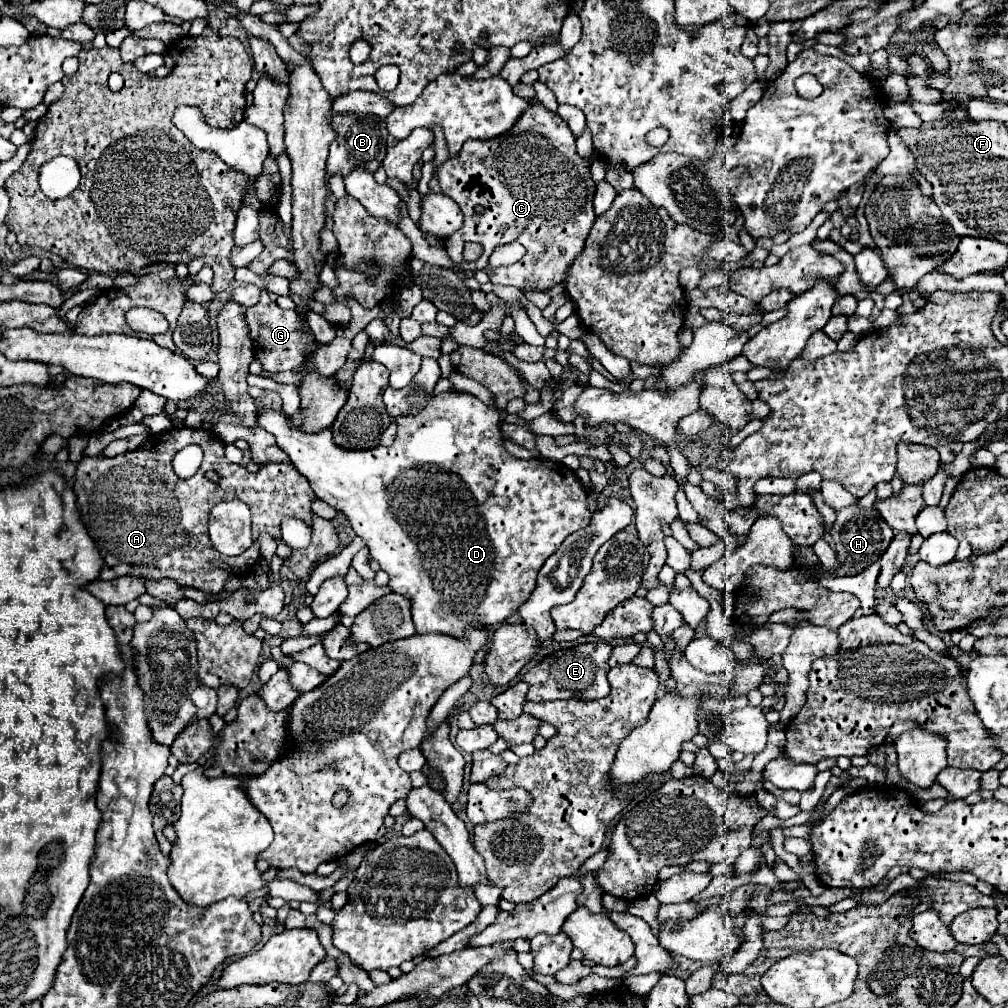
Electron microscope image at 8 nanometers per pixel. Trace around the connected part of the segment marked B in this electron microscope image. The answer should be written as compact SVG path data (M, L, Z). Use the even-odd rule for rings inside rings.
M337 114L331 120L331 128L337 132L337 138L331 144L327 174L339 174L345 178L355 168L375 172L381 166L383 156L387 152L387 136L389 136L385 128L385 118L379 118L375 114Z

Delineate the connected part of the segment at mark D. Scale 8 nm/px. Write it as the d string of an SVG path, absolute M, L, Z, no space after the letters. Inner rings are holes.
M457 390L441 392L433 396L419 414L399 416L395 418L395 422L399 426L397 438L389 448L377 446L373 450L343 450L333 442L329 428L319 430L319 432L305 432L295 426L291 416L273 408L263 408L257 416L257 424L275 436L277 446L287 452L287 456L291 458L291 464L309 480L315 496L327 502L329 506L333 506L335 510L339 510L349 520L357 536L367 540L371 556L379 562L381 570L389 574L389 588L411 602L411 614L413 614L413 624L415 624L417 634L437 632L437 634L447 634L453 638L463 638L469 626L495 626L495 624L505 622L511 614L519 610L519 606L523 606L529 600L531 592L537 586L537 572L543 566L543 560L547 560L547 556L551 556L551 552L555 552L555 548L559 548L559 544L563 544L563 540L569 534L589 526L593 512L587 504L587 496L589 496L587 490L583 488L577 474L561 462L553 464L539 458L521 460L521 458L511 456L503 446L503 436L497 426L497 410L493 406L487 406L473 394L457 392Z

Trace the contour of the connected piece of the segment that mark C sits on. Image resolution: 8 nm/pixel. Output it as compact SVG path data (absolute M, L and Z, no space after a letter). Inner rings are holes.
M535 102L527 114L519 118L519 124L511 128L507 136L499 136L499 140L471 140L461 148L459 156L445 160L437 168L437 178L441 184L441 192L457 202L465 220L459 232L451 234L445 242L449 258L463 268L465 272L475 272L487 268L489 256L495 246L505 242L521 242L527 248L527 254L515 262L513 266L499 266L489 270L489 278L493 284L515 286L519 290L535 288L549 290L551 286L563 282L567 268L573 264L575 256L583 250L585 238L595 222L595 214L591 212L591 192L595 190L595 182L589 174L589 164L577 156L575 138L569 126L553 112L545 110L539 102ZM465 242L479 242L483 246L483 254L475 262L467 262L463 258Z

